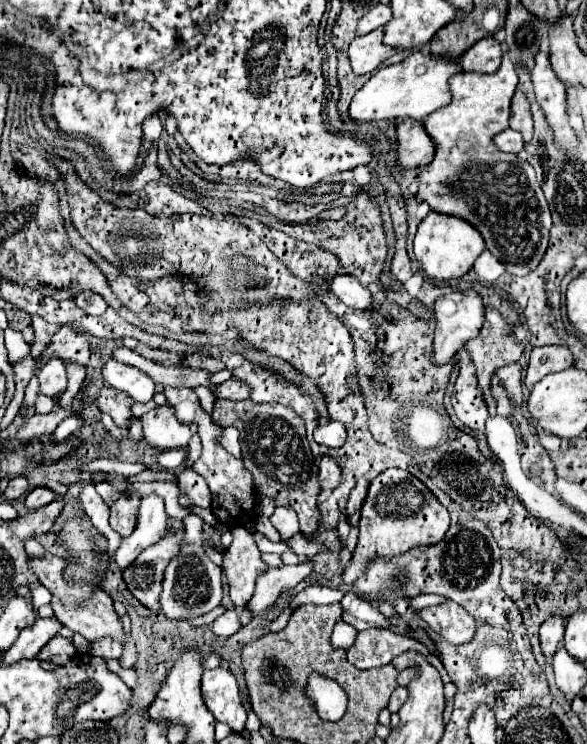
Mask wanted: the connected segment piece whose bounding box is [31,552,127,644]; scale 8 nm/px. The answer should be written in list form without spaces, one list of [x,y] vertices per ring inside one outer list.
[[[45,554],[43,560],[31,560],[31,568],[33,572],[37,574],[39,582],[51,592],[53,600],[53,612],[55,612],[55,618],[67,626],[69,630],[73,632],[79,632],[81,636],[85,636],[89,642],[95,642],[95,640],[101,640],[101,638],[113,638],[113,640],[119,640],[121,644],[125,644],[125,630],[123,630],[123,624],[113,608],[113,600],[101,590],[101,588],[91,588],[91,586],[83,586],[79,582],[71,582],[67,584],[63,580],[63,570],[65,570],[65,560],[63,558],[57,558],[53,554]]]

